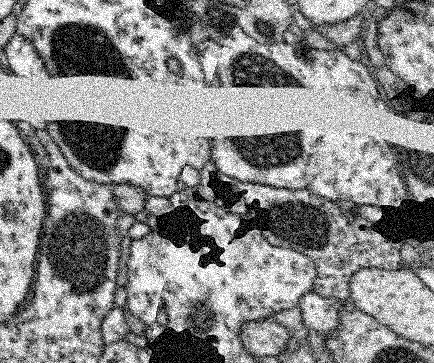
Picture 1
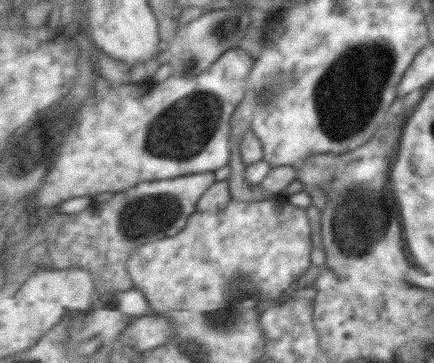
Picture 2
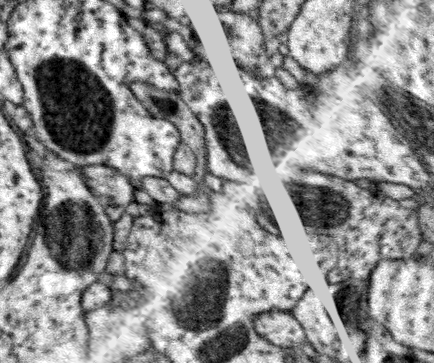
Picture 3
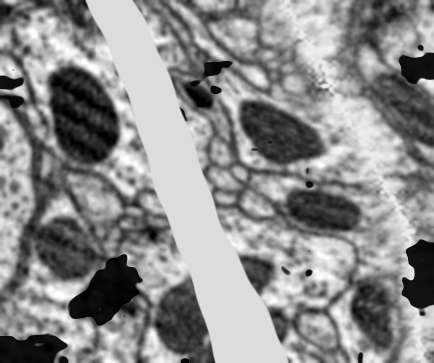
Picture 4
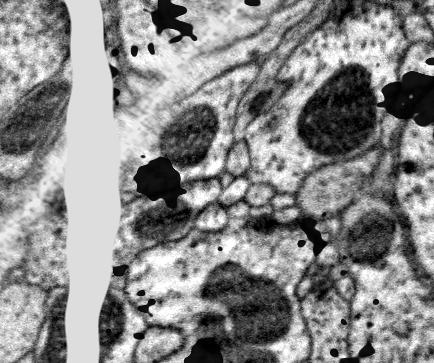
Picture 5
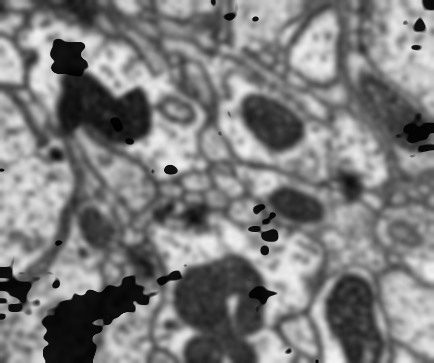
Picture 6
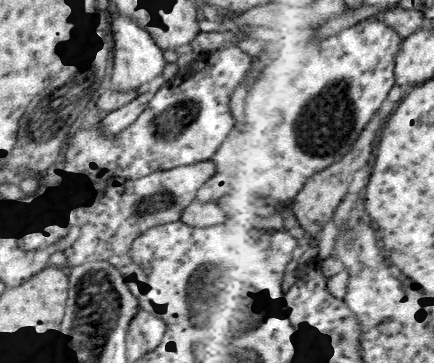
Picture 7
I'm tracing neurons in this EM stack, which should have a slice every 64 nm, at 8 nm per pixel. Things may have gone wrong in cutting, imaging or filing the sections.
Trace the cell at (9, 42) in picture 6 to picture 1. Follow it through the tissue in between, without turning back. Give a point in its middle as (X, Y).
(21, 57)

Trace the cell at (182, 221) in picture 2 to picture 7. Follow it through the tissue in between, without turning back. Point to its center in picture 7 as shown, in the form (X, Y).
(112, 221)

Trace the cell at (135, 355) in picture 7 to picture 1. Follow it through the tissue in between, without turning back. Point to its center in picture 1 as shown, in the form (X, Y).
(265, 339)

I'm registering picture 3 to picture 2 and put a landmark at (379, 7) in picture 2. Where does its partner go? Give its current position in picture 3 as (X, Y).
(51, 17)

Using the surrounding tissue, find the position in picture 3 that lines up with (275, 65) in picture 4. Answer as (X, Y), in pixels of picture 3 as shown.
(270, 61)

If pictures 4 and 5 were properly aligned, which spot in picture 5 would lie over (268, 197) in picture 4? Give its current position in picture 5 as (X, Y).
(202, 205)

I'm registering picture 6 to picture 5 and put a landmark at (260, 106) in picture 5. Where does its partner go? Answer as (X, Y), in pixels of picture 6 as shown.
(190, 92)

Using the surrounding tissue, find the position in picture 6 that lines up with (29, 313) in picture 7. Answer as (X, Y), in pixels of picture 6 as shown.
(417, 314)

